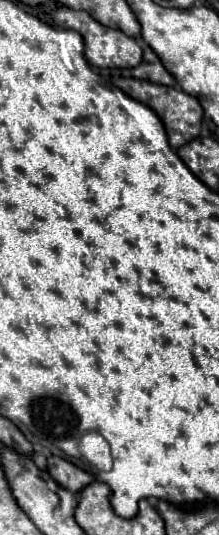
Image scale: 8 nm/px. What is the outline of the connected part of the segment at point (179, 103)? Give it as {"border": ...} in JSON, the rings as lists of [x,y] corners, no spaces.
{"border":[[[118,77],[113,79],[113,85],[121,89],[125,94],[139,103],[147,105],[149,109],[153,109],[157,113],[157,117],[161,119],[161,123],[165,125],[167,137],[169,137],[169,145],[173,149],[179,149],[181,145],[185,145],[187,141],[193,141],[199,137],[201,133],[201,119],[203,119],[203,109],[199,105],[199,101],[187,93],[183,93],[181,89],[173,89],[173,87],[163,87],[163,85],[155,85],[149,81],[141,81],[141,79]]]}

